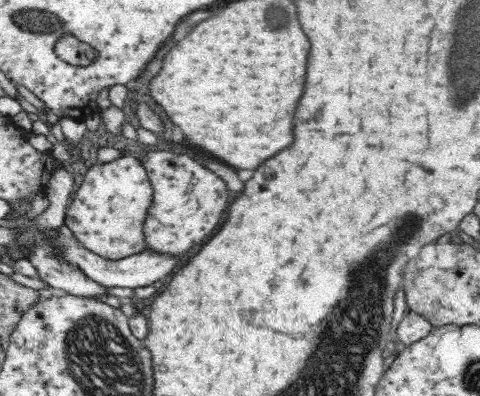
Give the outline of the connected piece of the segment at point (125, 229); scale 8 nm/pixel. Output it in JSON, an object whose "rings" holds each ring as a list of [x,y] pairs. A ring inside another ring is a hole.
{"rings":[[[122,155],[109,163],[96,163],[89,168],[84,178],[64,219],[64,224],[79,243],[113,261],[137,255],[147,249],[143,223],[153,203],[153,187],[141,158]]]}

